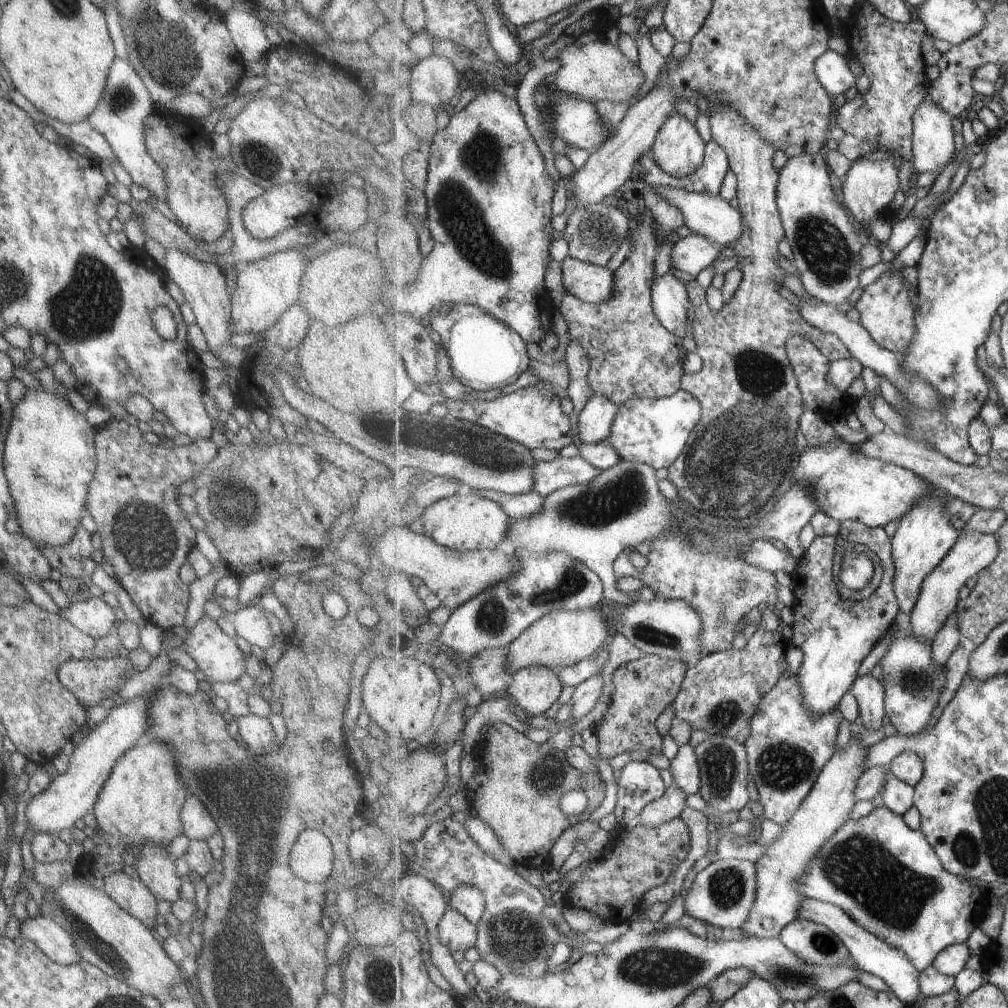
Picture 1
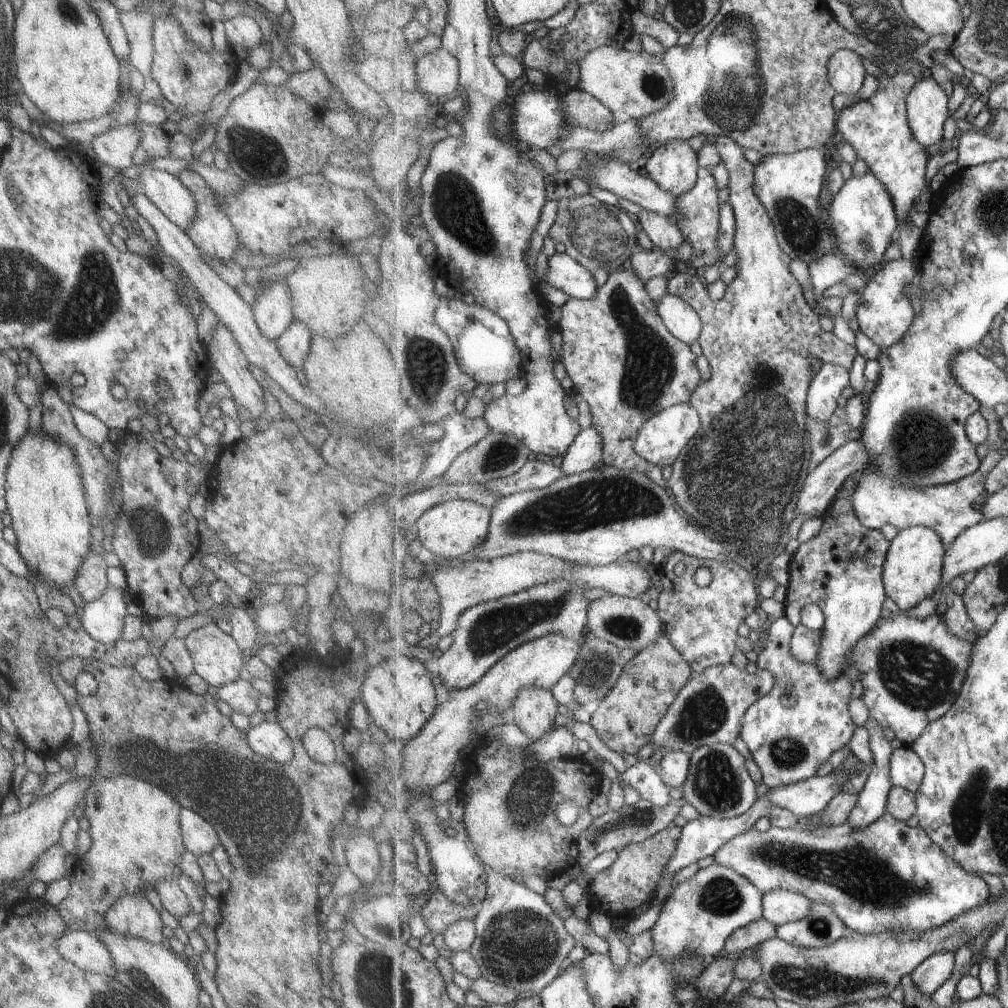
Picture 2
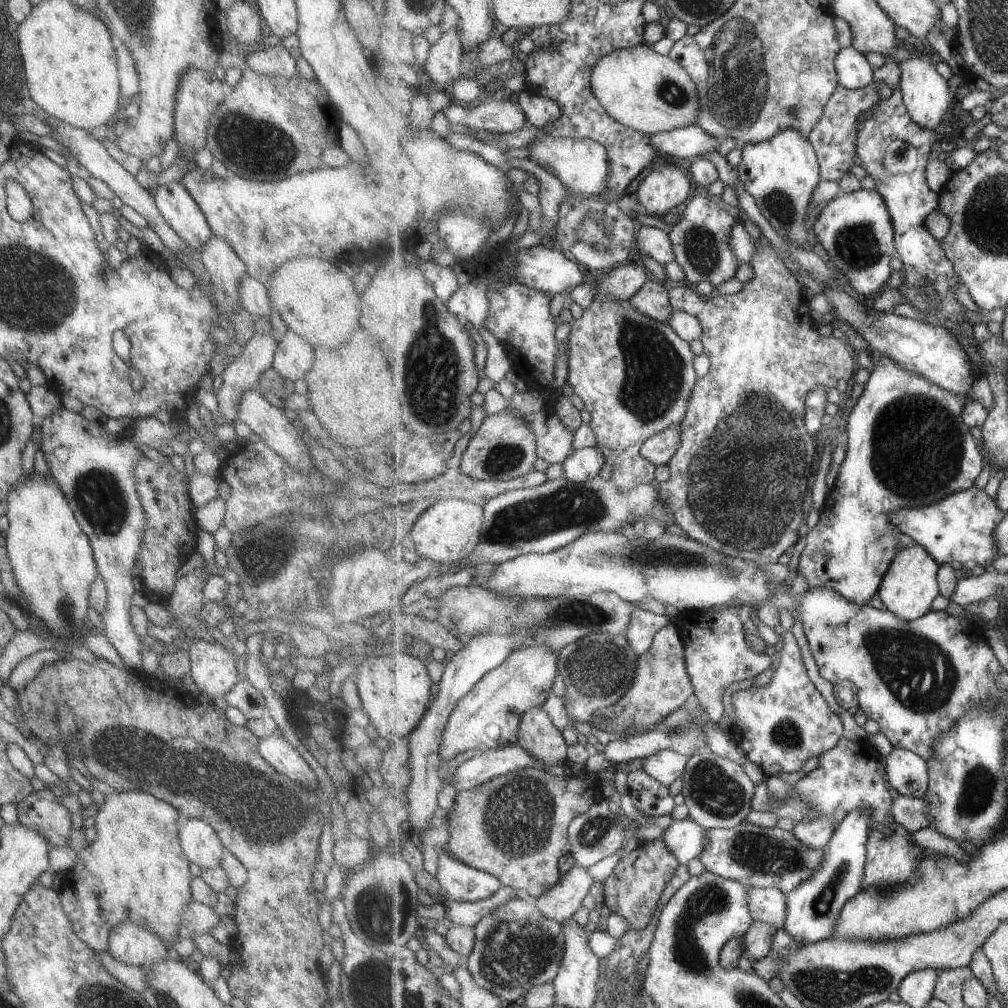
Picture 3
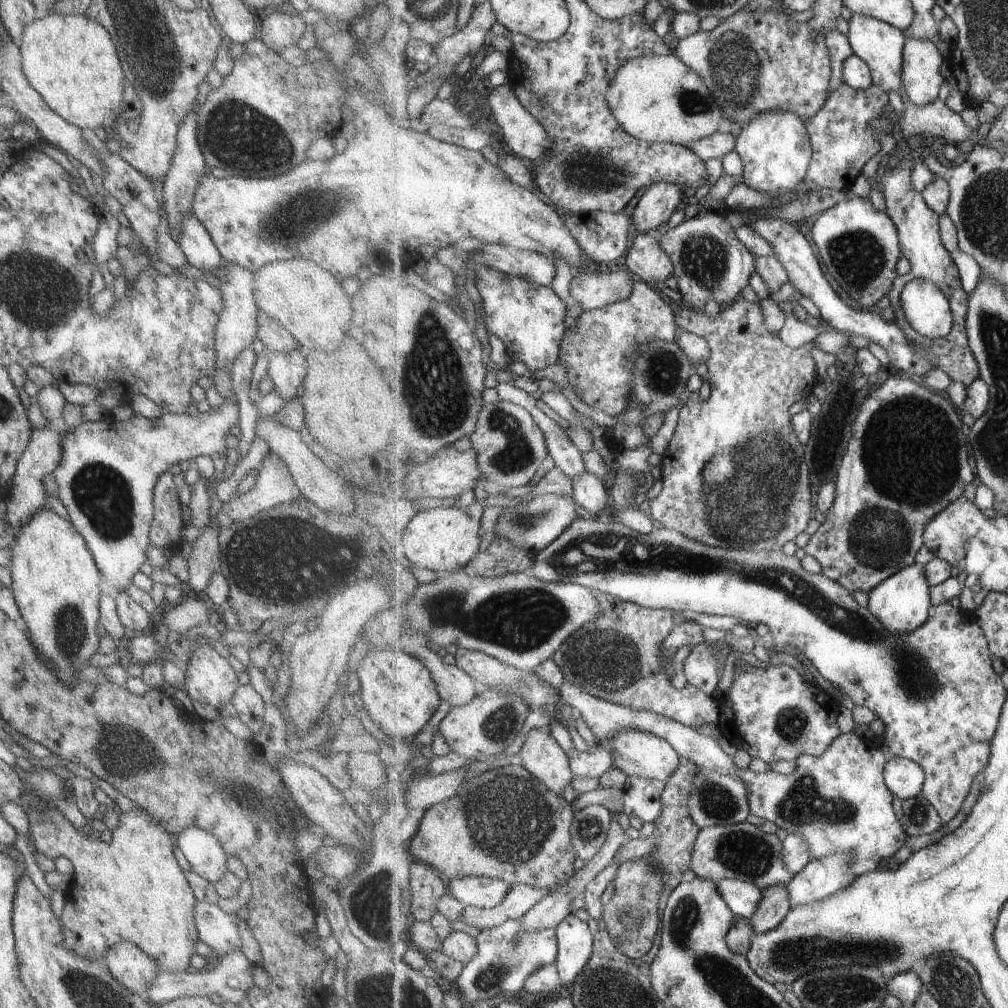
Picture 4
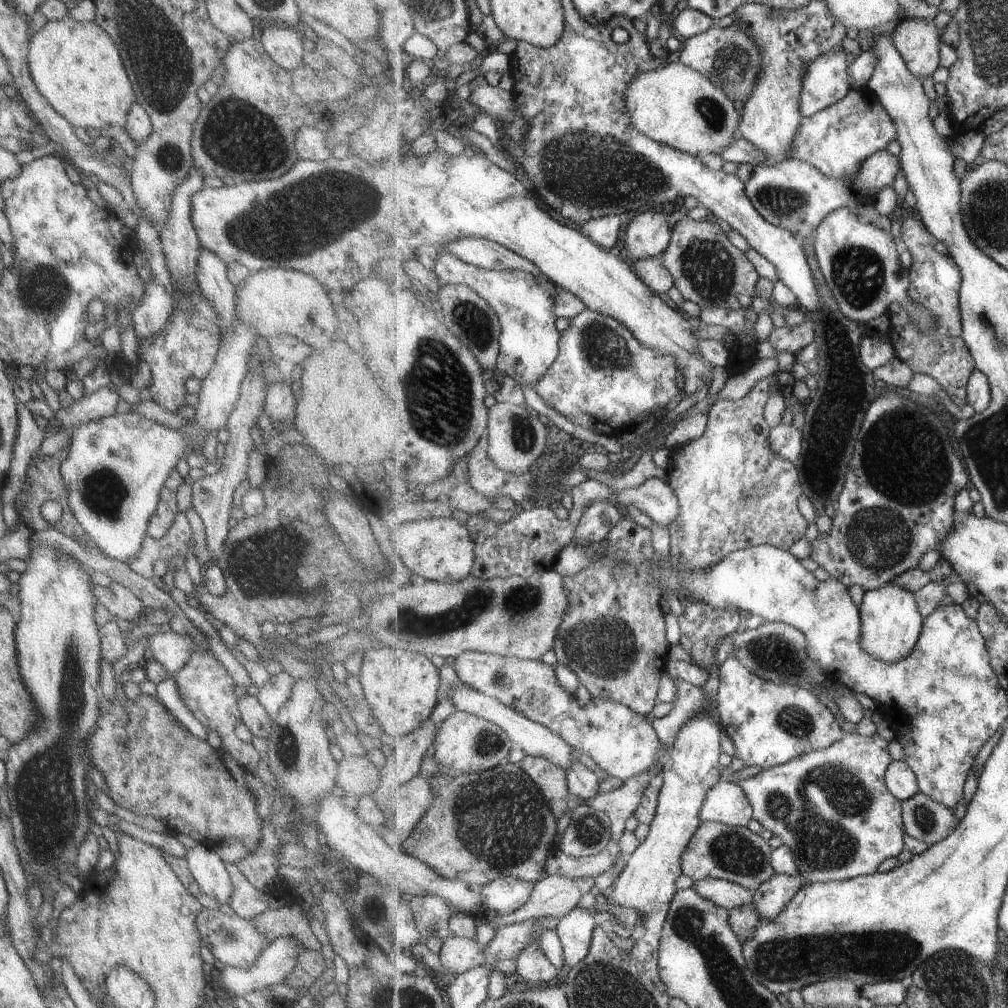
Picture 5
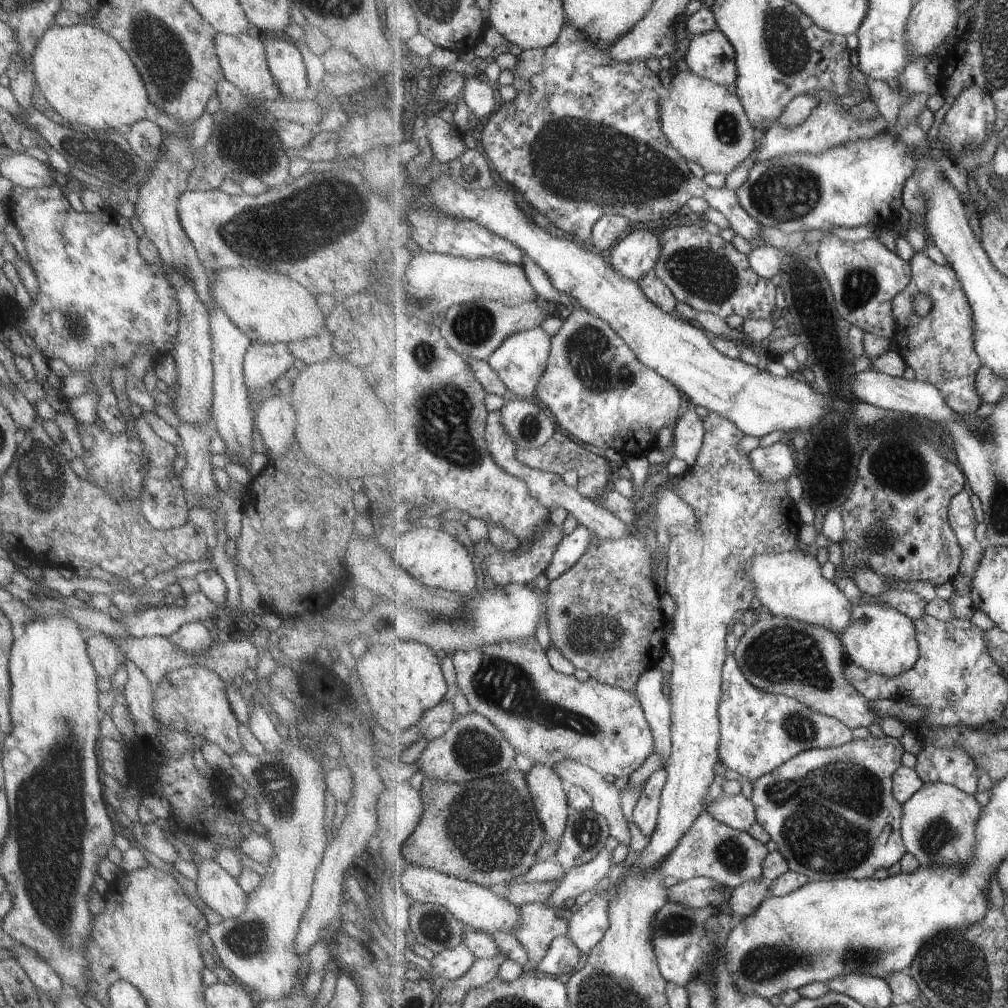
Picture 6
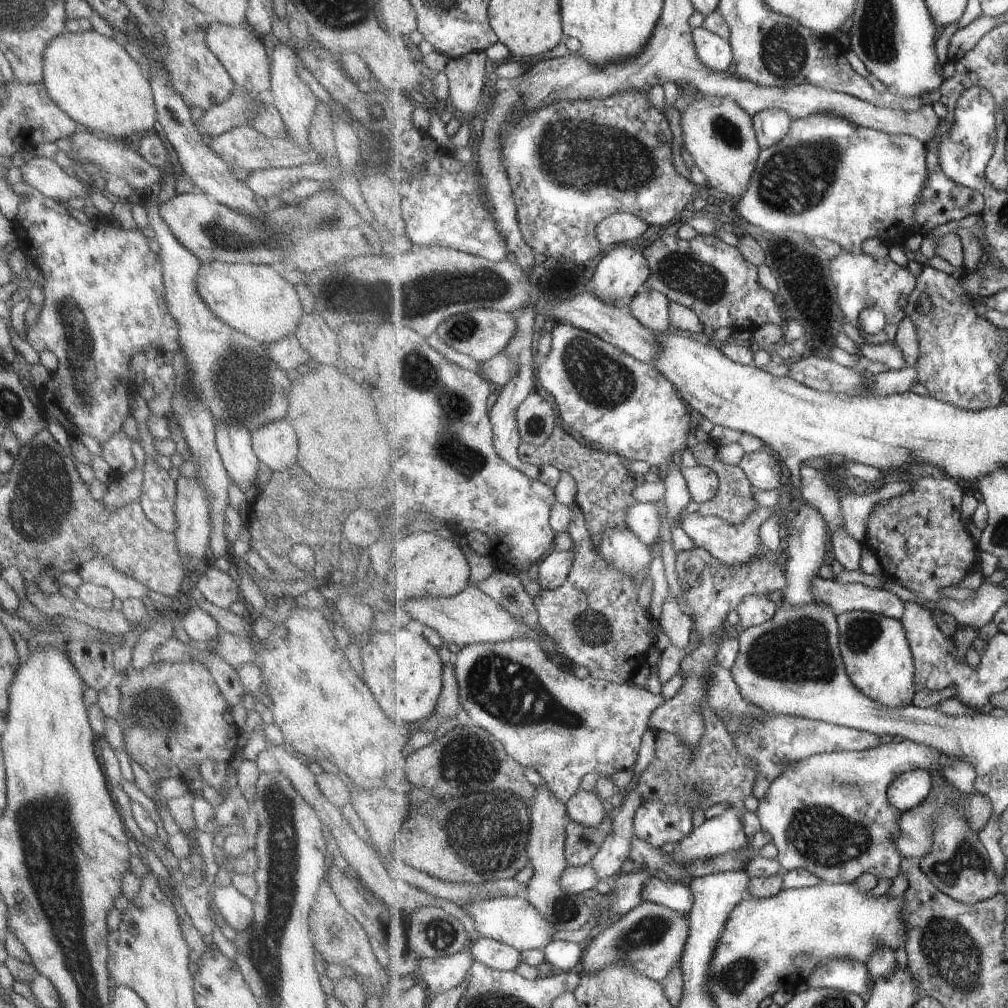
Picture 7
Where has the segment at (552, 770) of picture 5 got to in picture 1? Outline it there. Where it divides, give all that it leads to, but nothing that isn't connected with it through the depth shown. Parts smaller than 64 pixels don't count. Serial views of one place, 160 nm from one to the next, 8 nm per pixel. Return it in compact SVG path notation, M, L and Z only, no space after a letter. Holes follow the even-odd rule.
M532 665L521 668L512 676L507 697L519 712L532 717L546 716L563 692L563 682L547 666Z

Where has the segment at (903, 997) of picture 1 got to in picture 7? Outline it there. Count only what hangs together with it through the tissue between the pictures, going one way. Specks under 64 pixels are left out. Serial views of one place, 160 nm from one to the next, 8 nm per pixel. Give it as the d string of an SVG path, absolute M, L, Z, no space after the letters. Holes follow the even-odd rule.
M651 877L642 894L644 901L651 901L680 912L683 915L693 908L694 896L690 888L682 882L660 880Z

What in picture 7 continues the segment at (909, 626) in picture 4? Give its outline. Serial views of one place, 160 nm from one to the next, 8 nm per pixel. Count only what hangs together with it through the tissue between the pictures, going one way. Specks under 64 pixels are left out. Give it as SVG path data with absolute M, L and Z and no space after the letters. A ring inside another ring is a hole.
M847 611L838 616L840 624L840 649L844 658L847 674L851 682L867 698L891 708L908 707L913 704L915 692L919 691L916 683L916 659L912 653L912 646L908 641L908 634L900 619L886 617L881 613L869 611Z

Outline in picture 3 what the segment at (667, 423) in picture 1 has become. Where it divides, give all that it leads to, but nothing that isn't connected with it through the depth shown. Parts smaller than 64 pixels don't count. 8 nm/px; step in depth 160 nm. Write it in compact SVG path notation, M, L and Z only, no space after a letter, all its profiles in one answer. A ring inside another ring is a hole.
M682 424L673 425L649 438L642 448L644 457L657 466L661 466L661 464L667 465L679 446L681 427Z

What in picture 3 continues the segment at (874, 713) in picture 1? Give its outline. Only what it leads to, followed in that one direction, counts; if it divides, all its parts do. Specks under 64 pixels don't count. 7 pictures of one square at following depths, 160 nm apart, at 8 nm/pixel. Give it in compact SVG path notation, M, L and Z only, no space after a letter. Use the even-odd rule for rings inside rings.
M868 809L852 811L836 828L835 834L824 846L818 865L811 876L795 890L789 891L788 913L784 927L803 944L817 943L830 937L834 931L837 915L846 902L857 896L864 881L867 845L872 826Z

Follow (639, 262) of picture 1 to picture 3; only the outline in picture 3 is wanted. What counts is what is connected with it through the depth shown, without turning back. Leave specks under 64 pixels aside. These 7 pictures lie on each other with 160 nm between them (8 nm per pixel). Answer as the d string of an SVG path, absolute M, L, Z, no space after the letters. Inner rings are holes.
M599 295L594 296L593 301L583 311L582 316L573 321L568 336L568 344L568 385L572 388L572 392L582 400L584 408L589 412L592 418L590 425L597 435L598 448L605 455L607 464L611 465L613 468L613 475L611 478L615 483L616 489L622 493L629 493L630 490L637 485L655 484L655 468L657 468L657 465L644 457L642 448L645 442L653 435L663 432L673 425L681 425L685 415L688 413L691 397L700 379L697 378L697 372L695 372L695 368L693 368L693 358L695 358L695 354L693 354L693 350L691 350L691 344L689 344L689 341L682 339L669 323L662 323L648 317L646 314L641 314L635 307L631 306L631 301L616 301Z

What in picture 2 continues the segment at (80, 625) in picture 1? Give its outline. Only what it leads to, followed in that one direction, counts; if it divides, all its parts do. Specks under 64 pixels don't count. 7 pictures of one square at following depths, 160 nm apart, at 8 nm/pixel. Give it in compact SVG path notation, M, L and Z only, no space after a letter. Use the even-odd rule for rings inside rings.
M107 587L99 598L85 602L76 611L81 628L87 636L104 646L119 641L121 626L127 616L127 604L123 602L125 593L124 588L117 590Z

